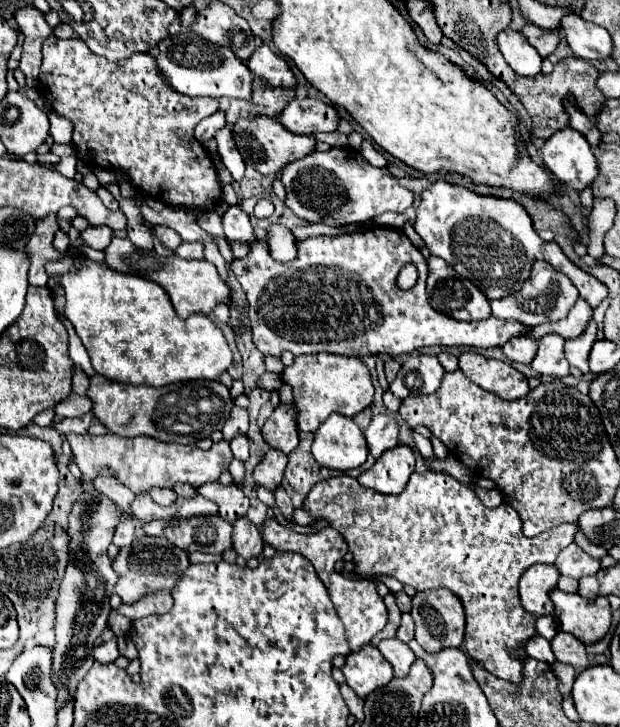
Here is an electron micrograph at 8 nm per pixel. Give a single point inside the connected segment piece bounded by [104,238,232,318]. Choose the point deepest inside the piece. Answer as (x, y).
(194, 286)

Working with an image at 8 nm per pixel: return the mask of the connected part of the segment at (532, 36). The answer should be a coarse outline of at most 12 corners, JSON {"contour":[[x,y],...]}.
{"contour":[[528,24],[522,34],[542,54],[550,56],[560,44],[560,30]]}

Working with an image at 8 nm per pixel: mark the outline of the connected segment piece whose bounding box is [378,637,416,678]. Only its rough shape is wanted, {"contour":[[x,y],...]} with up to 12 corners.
{"contour":[[395,637],[378,650],[404,678],[416,660],[410,646]]}

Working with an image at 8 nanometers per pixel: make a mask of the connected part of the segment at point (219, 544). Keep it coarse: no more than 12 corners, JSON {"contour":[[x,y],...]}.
{"contour":[[192,516],[164,536],[188,554],[232,548],[232,524]]}

